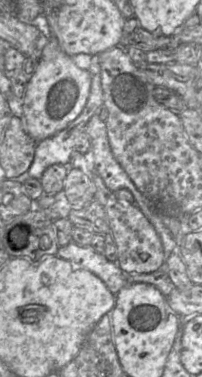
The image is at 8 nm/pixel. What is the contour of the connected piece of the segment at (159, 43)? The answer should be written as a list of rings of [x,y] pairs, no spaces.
[[[130,18],[124,23],[119,46],[133,46],[149,52],[159,49],[174,51],[179,44],[172,37],[157,36],[148,32],[136,18]]]

